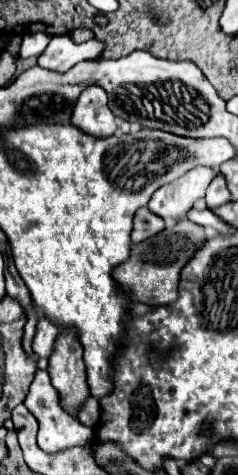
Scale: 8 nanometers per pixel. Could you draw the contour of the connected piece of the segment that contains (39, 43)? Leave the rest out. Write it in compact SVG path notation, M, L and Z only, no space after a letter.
M44 32L26 33L20 50L20 58L39 56L51 41L51 36Z

